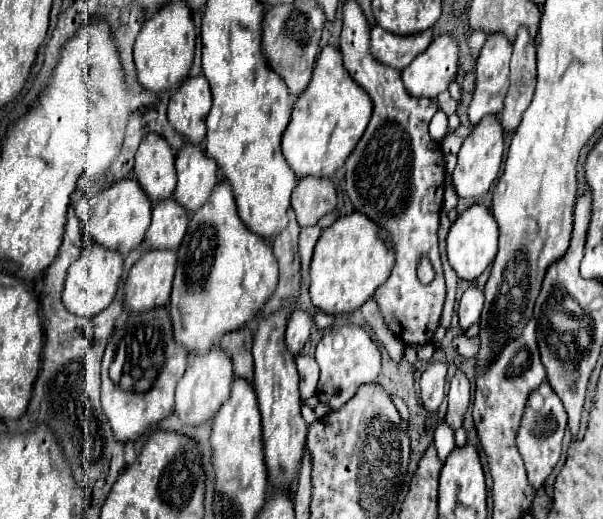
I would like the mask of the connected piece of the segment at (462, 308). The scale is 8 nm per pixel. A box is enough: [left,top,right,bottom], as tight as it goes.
[458,286,484,330]

